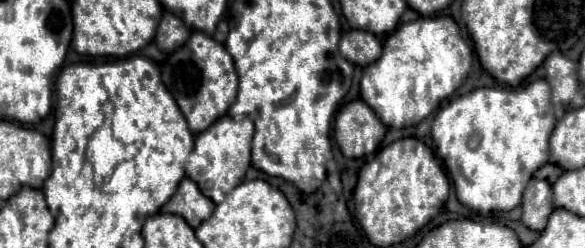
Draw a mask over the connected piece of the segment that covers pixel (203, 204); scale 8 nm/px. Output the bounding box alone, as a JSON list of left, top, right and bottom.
[160,178,216,228]

